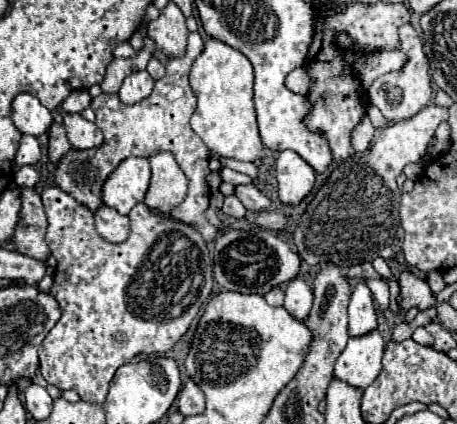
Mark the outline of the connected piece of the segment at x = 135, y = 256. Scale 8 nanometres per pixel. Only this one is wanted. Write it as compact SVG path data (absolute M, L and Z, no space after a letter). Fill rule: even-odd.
M58 187L42 191L42 203L48 217L46 243L58 259L54 271L52 297L62 309L60 321L44 337L38 347L40 373L60 391L74 389L82 401L102 405L108 395L108 383L116 369L130 363L138 355L166 353L188 331L192 319L212 293L212 259L202 235L170 215L156 213L144 203L130 211L130 235L124 243L108 243L94 229L94 213Z

